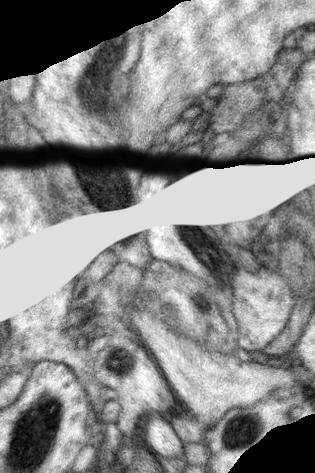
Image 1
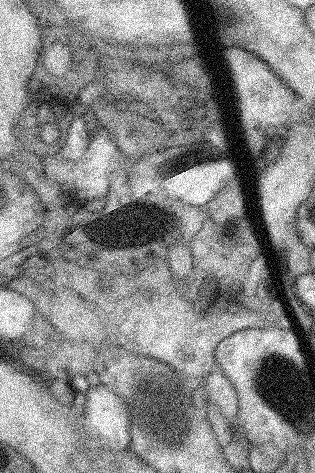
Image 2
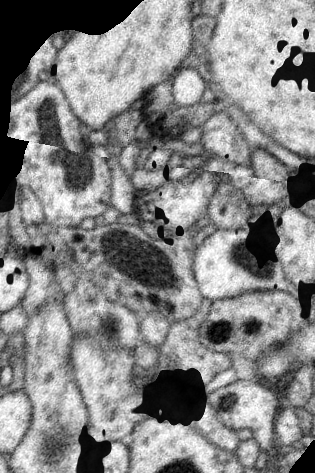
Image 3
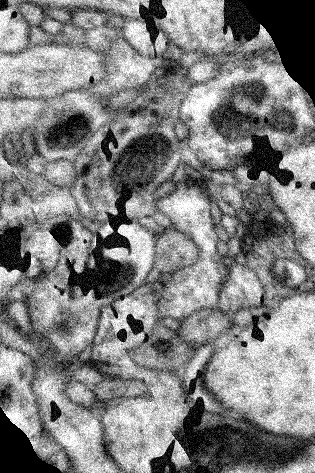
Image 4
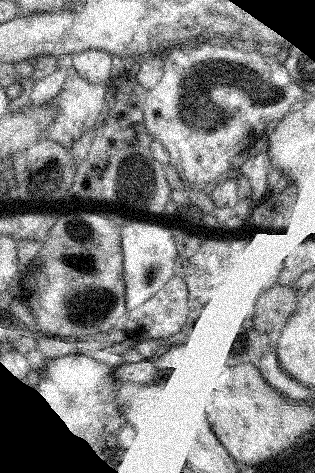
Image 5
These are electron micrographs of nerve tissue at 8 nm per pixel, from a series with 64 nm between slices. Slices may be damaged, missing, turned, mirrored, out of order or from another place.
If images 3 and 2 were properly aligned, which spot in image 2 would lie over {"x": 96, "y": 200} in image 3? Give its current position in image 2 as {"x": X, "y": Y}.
{"x": 29, "y": 211}

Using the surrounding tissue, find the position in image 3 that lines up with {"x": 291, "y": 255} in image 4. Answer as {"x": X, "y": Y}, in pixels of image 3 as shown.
{"x": 170, "y": 86}

